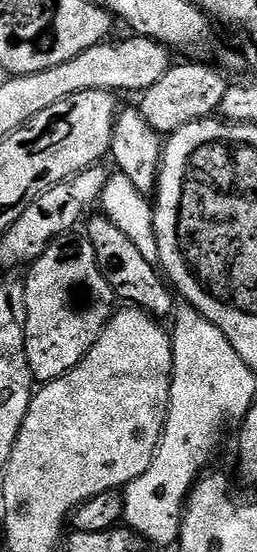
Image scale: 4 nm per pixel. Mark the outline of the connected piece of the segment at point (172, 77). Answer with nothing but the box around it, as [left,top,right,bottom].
[138,63,230,134]

